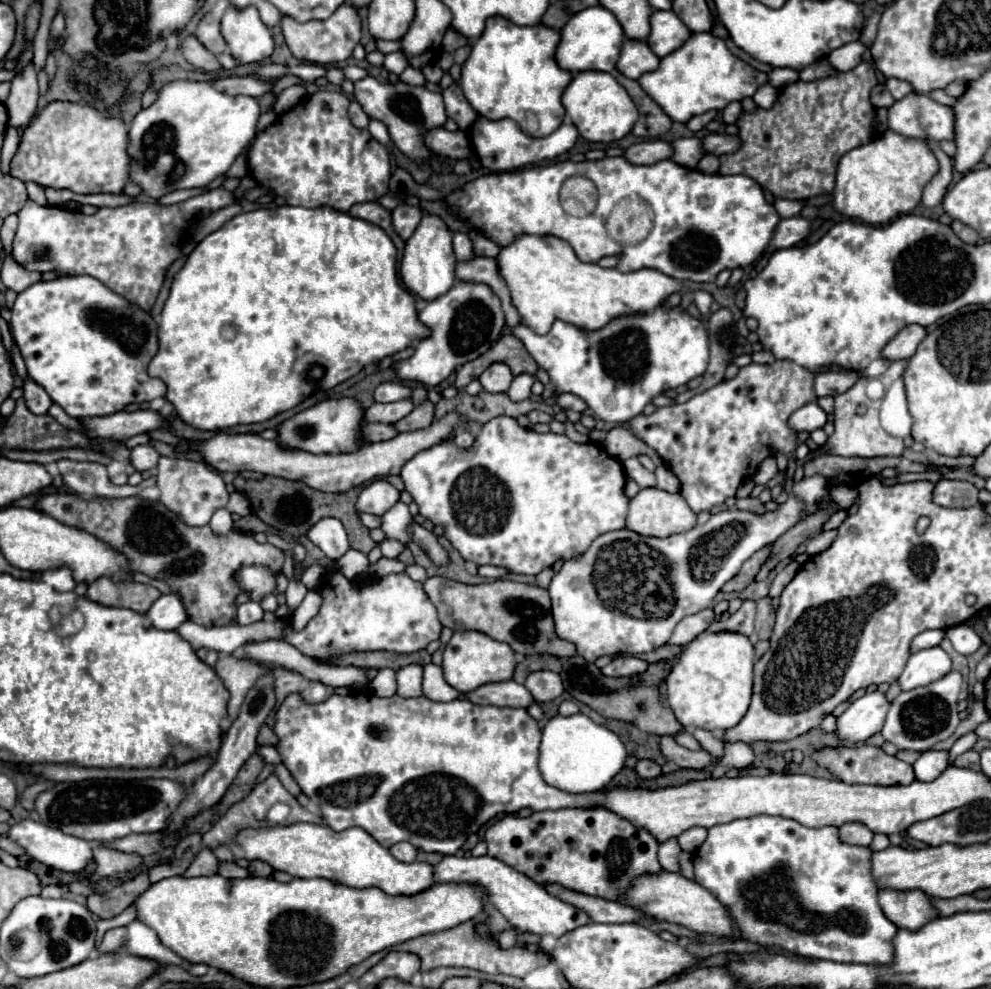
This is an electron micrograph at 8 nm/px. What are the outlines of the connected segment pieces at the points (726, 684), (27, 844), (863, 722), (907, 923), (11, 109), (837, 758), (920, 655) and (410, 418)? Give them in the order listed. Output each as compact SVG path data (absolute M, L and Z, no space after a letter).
M704 631L676 657L668 677L668 705L686 729L730 729L746 715L752 695L754 645L742 633Z
M22 819L18 821L16 825L10 827L8 831L10 839L16 841L30 857L34 857L36 861L52 867L52 869L58 869L58 871L66 871L66 873L80 873L90 861L92 861L92 845L84 839L78 839L78 837L72 837L72 835L66 835L62 833L60 829L50 829L48 825L42 825L38 821L32 821L32 819Z
M868 691L838 717L838 737L858 743L878 733L884 725L890 703L884 693Z
M880 889L878 903L884 915L900 929L916 931L926 925L930 919L938 917L938 911L920 889L912 891L896 891L896 889Z
M30 61L16 77L10 81L10 95L6 99L8 109L8 125L12 127L26 127L36 113L38 103L38 81L36 81L36 67Z
M858 745L858 747L824 747L814 751L812 761L830 771L840 781L850 785L908 785L915 780L914 769L906 761L900 761L894 755L882 751L882 747L874 745Z
M930 647L910 655L908 665L898 681L902 691L910 691L914 687L922 687L944 677L950 669L952 667L950 667L948 653L942 647Z
M426 401L420 407L416 407L410 415L406 415L402 421L396 421L394 427L398 429L398 433L416 431L416 429L428 427L432 423L432 419L434 419L434 403Z

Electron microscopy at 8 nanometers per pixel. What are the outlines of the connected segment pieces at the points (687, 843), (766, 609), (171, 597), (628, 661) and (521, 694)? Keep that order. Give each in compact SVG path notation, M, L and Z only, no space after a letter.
M692 827L692 829L686 829L686 831L678 837L678 843L680 843L680 847L682 847L684 851L694 853L694 851L702 845L704 839L706 839L706 829L704 829L704 827Z
M764 597L758 601L756 609L756 623L754 623L754 633L758 639L770 639L772 627L774 627L774 607L770 597Z
M174 593L162 595L162 597L150 607L150 611L146 613L146 617L148 617L148 621L150 621L156 629L164 629L164 631L178 629L178 625L182 625L182 621L188 619L186 609L184 609L180 597L174 595Z
M620 655L620 657L614 657L610 663L606 663L602 667L602 673L608 677L624 677L634 673L644 673L646 669L648 669L646 661L638 657L630 657L630 655Z
M512 679L482 685L470 691L468 699L476 705L496 705L496 707L530 707L534 703L532 693Z

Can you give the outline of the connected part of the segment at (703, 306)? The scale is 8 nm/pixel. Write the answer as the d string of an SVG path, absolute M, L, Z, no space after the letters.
M696 291L696 293L694 293L694 303L698 305L698 309L700 309L700 313L702 313L704 317L710 315L710 305L712 305L712 295L710 295L710 293L706 293L706 291Z

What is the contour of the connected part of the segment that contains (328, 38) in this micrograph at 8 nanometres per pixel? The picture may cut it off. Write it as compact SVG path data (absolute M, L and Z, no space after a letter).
M346 3L340 5L332 17L324 19L324 21L308 21L308 23L298 23L292 17L282 17L282 33L286 39L286 45L290 47L292 55L300 61L310 61L310 63L338 63L338 61L346 61L352 55L352 49L358 45L360 41L360 17L356 13L356 9Z

